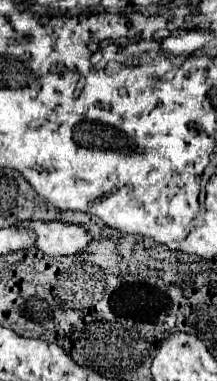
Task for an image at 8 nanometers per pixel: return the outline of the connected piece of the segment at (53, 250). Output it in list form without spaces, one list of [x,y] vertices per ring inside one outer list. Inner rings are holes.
[[[26,220],[18,222],[20,228],[30,228],[36,232],[36,248],[40,248],[48,256],[70,256],[78,250],[86,248],[92,242],[92,236],[80,224],[58,222],[58,220]]]

